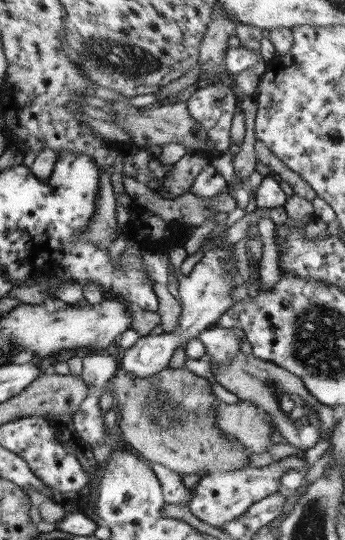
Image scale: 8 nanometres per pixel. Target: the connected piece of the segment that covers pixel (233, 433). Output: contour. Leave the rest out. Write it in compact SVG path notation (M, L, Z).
M240 400L233 405L218 401L214 408L216 427L222 437L237 439L253 454L259 454L272 445L268 434L274 424L269 415L248 400Z

